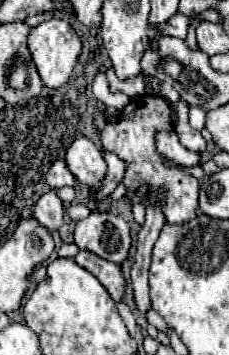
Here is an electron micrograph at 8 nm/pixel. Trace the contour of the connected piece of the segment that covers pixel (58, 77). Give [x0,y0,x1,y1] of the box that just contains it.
[28,17,82,89]

